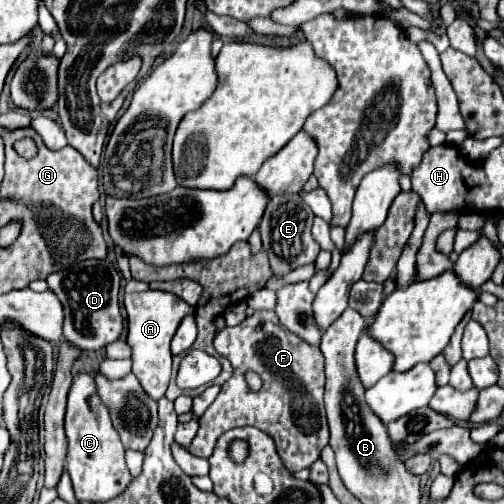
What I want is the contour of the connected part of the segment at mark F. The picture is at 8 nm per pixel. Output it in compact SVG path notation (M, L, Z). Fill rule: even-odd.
M259 309L251 317L247 317L243 323L235 327L225 327L217 333L215 337L215 349L227 357L233 365L233 377L221 387L219 397L213 401L213 405L199 417L199 431L189 445L189 453L197 457L211 457L215 441L219 435L223 435L229 429L243 427L243 425L253 425L261 431L265 431L273 441L275 449L291 473L299 469L311 467L317 459L321 449L329 443L329 427L327 427L327 417L325 417L325 407L323 407L323 385L325 385L325 373L323 373L323 353L319 347L311 347L309 343L303 343L303 339L295 337L287 327L283 327L277 319L277 315L269 309ZM245 371L255 371L263 379L261 391L251 391L245 383Z

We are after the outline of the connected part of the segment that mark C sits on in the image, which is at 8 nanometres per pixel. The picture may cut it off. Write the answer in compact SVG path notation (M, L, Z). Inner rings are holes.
M77 373L73 377L65 413L65 435L67 435L67 471L71 475L73 489L79 501L89 503L109 501L129 485L133 477L125 465L125 447L111 425L109 411L97 393L95 379L87 373Z

